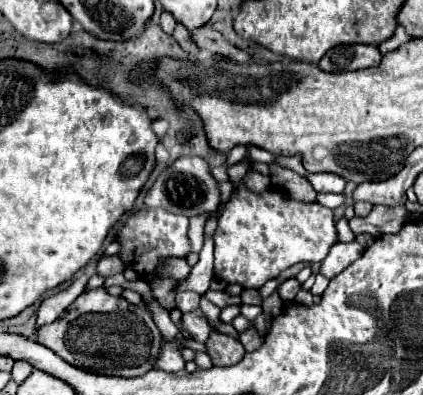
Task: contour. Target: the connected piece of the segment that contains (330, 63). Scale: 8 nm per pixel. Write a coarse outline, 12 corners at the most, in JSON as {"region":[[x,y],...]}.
{"region":[[339,45],[319,67],[329,73],[377,67],[375,45]]}

